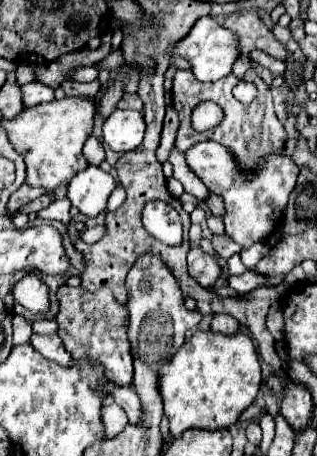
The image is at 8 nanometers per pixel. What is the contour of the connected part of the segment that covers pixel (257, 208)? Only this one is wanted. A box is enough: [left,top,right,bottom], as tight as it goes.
[186,141,300,249]

